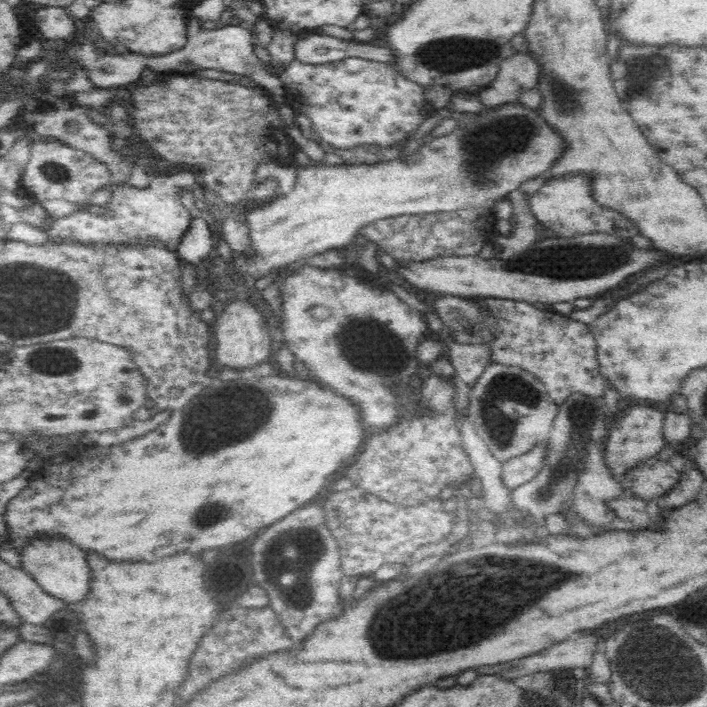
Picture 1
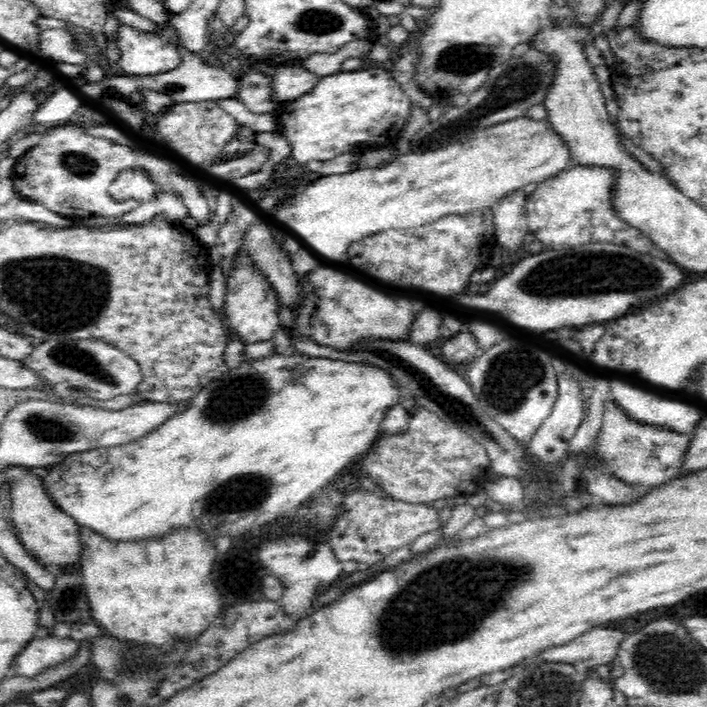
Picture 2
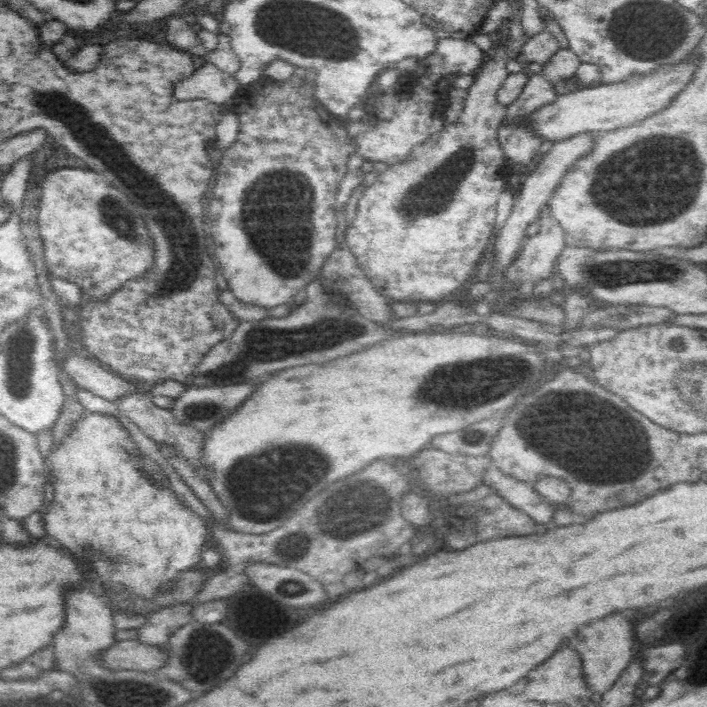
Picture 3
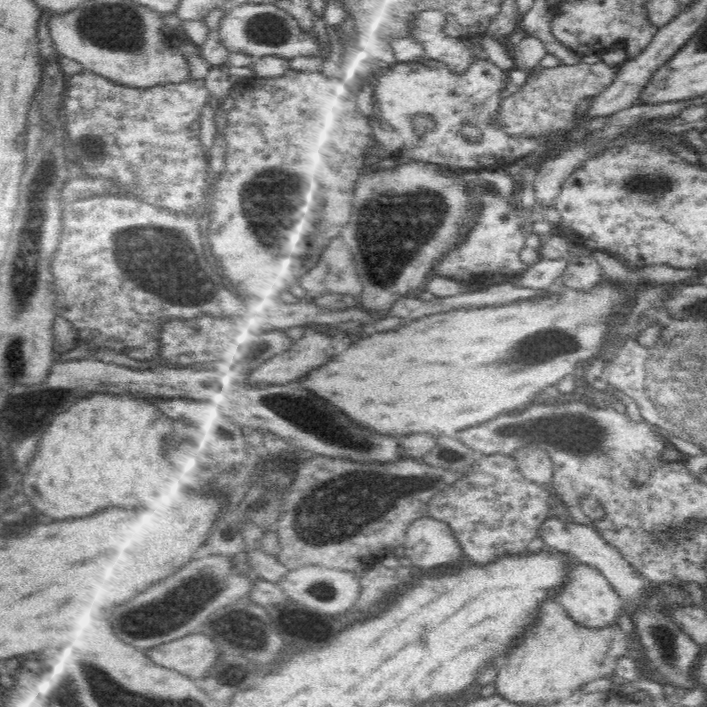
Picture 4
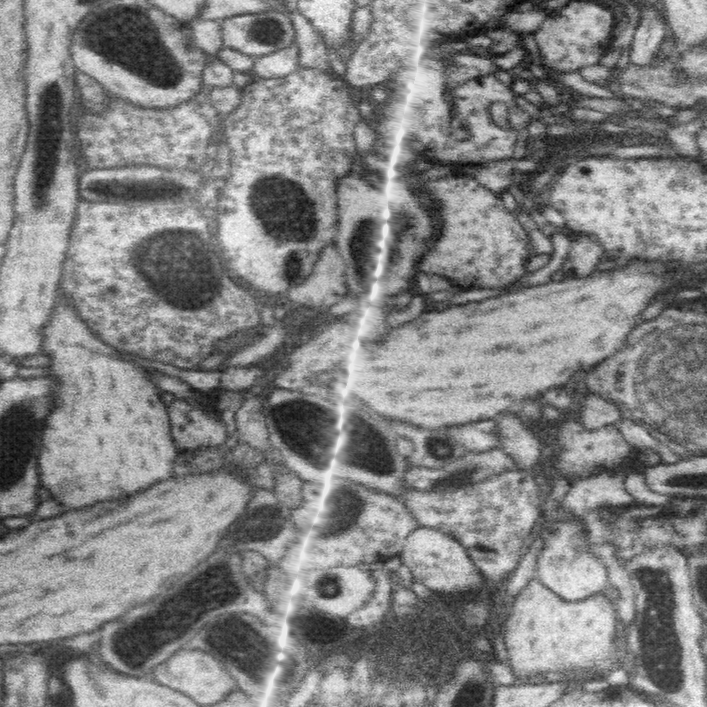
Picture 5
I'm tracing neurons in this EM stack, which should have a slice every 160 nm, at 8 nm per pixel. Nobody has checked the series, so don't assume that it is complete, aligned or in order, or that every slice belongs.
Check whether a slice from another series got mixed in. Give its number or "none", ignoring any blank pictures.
none

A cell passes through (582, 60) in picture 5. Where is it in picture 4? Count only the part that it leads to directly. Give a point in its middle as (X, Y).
(607, 10)

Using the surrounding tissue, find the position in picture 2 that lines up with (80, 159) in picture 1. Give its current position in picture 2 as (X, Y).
(89, 142)

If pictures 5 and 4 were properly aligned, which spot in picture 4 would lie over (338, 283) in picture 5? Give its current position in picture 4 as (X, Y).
(343, 269)

